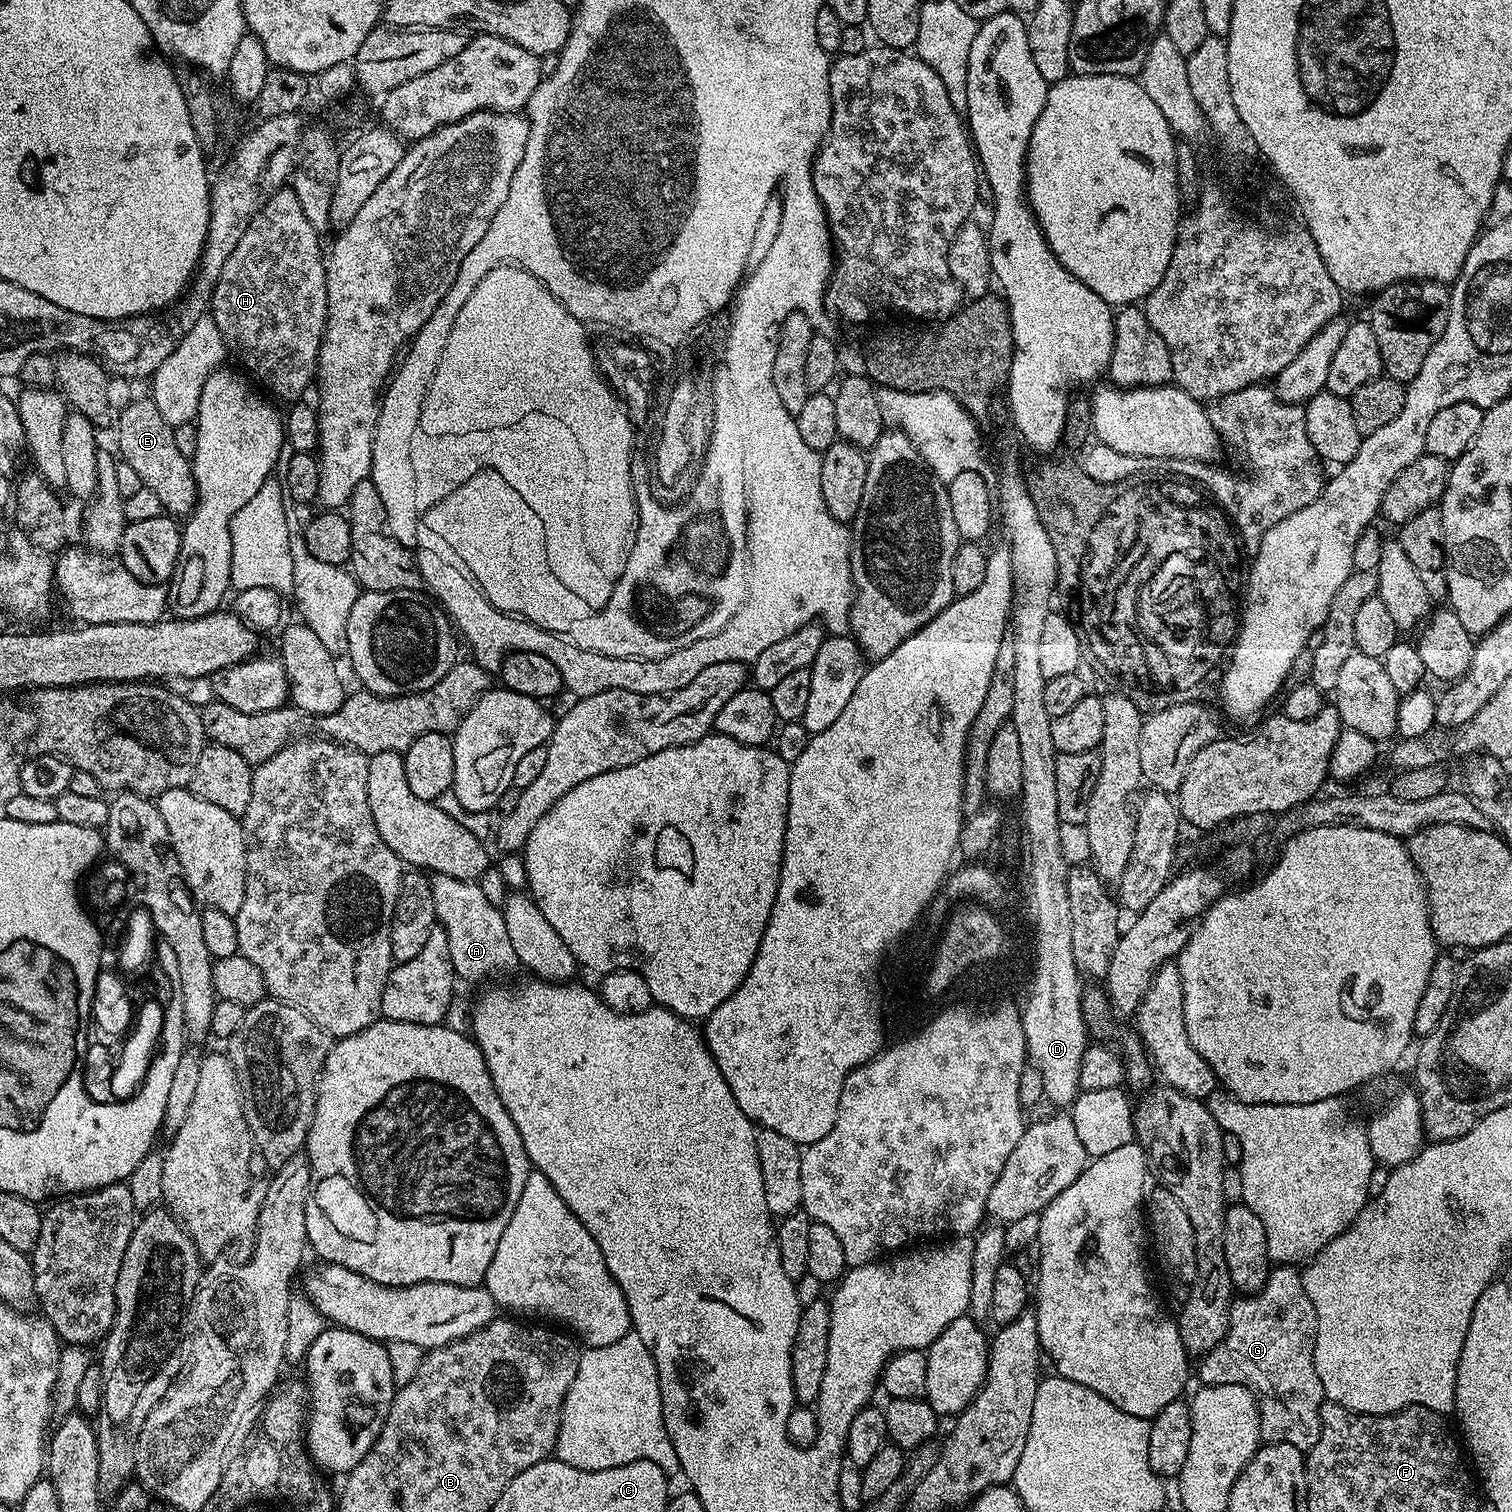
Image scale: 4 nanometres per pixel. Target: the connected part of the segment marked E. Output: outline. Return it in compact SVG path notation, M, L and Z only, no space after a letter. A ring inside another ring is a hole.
M144 398L126 405L121 412L119 409L115 428L116 444L120 447L119 455L123 463L134 466L138 478L142 478L144 487L158 494L158 502L162 502L167 515L173 518L187 517L196 507L196 483L192 462L182 454L182 450L178 450L176 433L164 421L162 414L158 414L154 402L150 398Z

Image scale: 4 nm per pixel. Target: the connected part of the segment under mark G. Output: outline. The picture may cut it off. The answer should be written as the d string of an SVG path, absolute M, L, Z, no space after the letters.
M1276 1266L1269 1271L1268 1281L1262 1286L1260 1292L1241 1295L1233 1299L1230 1310L1230 1322L1228 1332L1224 1335L1224 1340L1214 1346L1199 1361L1201 1385L1205 1384L1241 1384L1250 1389L1256 1396L1256 1405L1260 1408L1260 1438L1264 1444L1289 1444L1301 1450L1307 1450L1315 1446L1320 1433L1320 1408L1326 1402L1322 1382L1318 1382L1318 1370L1314 1370L1314 1342L1316 1341L1316 1315L1314 1314L1314 1302L1310 1302L1310 1297L1306 1295L1303 1275L1292 1266Z

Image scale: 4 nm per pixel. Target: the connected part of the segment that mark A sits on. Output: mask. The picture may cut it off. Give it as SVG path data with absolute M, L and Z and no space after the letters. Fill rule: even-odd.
M433 875L431 877L434 894L434 910L439 927L446 930L446 942L450 946L450 962L454 962L454 970L461 981L484 980L487 976L496 976L499 972L508 972L517 967L514 946L510 946L510 937L506 935L506 922L503 911L497 905L486 902L486 894L482 894L479 883L459 881L458 878Z

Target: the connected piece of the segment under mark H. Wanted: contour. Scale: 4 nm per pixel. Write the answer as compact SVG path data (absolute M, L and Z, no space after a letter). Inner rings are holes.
M285 186L275 192L266 202L266 206L262 206L262 210L258 210L258 214L254 214L254 218L250 222L250 226L246 226L246 234L242 234L242 238L238 242L238 246L234 246L234 251L230 253L230 258L226 258L226 266L222 266L222 274L218 274L218 282L214 286L214 294L212 295L212 303L210 305L210 315L212 321L218 326L218 330L222 334L227 351L232 352L238 359L244 363L243 371L249 377L257 376L274 395L275 399L288 400L287 402L296 402L301 399L300 396L308 387L313 387L314 381L318 376L318 361L320 359L320 339L324 336L324 330L328 322L328 291L326 290L326 256L320 252L321 233L314 230L314 226L310 226L310 221L306 218L306 213L302 211L302 206L298 202L296 195L292 193L291 187Z

